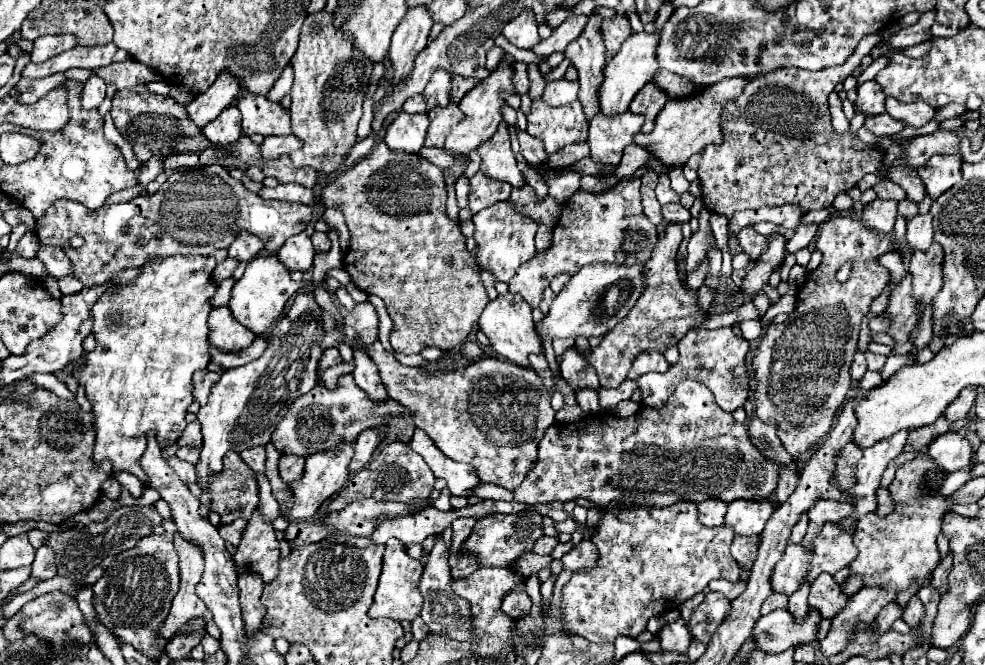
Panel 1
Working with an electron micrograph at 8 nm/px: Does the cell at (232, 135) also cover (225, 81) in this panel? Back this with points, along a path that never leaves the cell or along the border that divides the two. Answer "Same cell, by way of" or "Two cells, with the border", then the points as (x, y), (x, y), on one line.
Two cells, with the border (203, 129), (208, 122), (215, 120), (220, 115), (220, 112), (224, 111), (224, 108), (235, 103)

